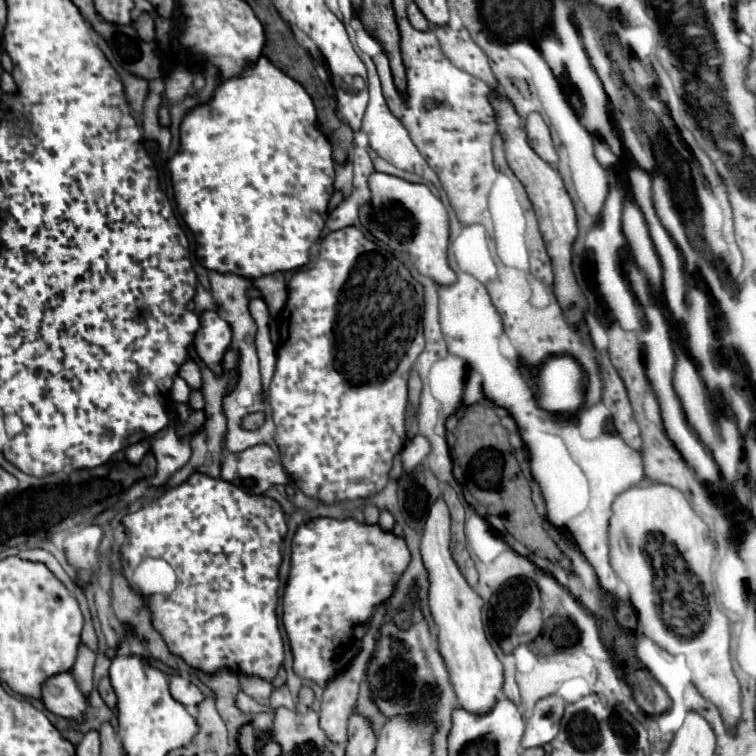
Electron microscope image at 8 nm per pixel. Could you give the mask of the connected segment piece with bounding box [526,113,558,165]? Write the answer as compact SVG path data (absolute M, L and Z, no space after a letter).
M530 113L526 117L526 131L528 131L528 141L532 143L532 147L536 147L536 153L544 155L544 159L548 159L548 163L556 165L558 163L558 153L554 149L550 129L544 123L540 113Z

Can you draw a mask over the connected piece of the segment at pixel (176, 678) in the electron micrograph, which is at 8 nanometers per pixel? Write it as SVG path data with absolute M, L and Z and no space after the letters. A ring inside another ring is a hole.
M172 675L170 677L170 693L176 701L180 701L182 705L190 707L190 705L198 705L204 701L204 693L188 679L180 677L180 675Z

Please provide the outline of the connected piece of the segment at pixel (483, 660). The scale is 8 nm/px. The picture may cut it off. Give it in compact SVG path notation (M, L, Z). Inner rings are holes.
M438 499L430 507L420 549L430 579L428 605L438 625L438 645L450 671L450 683L454 685L458 703L464 711L472 715L486 715L502 697L502 683L504 683L502 663L498 661L492 645L484 635L484 625L480 619L482 599L466 583L466 579L462 577L460 569L456 567L450 555L450 515L444 499Z

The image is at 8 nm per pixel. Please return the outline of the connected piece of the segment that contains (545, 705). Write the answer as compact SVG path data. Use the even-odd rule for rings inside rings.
M556 695L544 697L534 705L532 715L526 719L526 729L522 735L522 747L542 747L550 743L558 729L560 729L560 719L564 713L564 701Z

